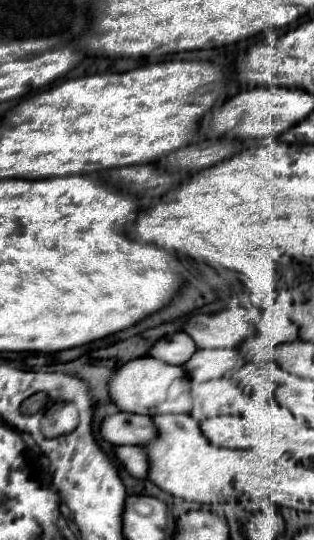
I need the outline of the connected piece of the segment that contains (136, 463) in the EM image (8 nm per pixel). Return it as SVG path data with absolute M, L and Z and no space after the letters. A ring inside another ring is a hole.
M119 446L115 448L115 454L131 476L145 478L149 472L149 460L145 458L145 450L141 446Z

